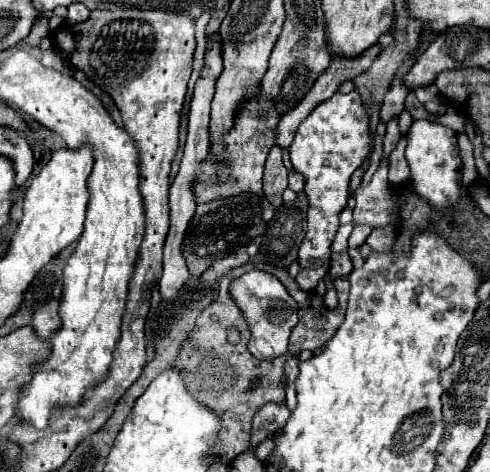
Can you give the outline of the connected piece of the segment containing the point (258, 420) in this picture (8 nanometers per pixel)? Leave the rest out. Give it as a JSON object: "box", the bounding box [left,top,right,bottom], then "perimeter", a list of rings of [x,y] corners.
{"box":[248,403,290,449],"perimeter":[[[266,403],[264,407],[260,407],[256,417],[252,419],[254,425],[252,425],[248,449],[254,449],[260,441],[264,441],[266,437],[280,431],[282,425],[288,421],[288,417],[290,417],[290,411],[288,411],[286,403]]]}

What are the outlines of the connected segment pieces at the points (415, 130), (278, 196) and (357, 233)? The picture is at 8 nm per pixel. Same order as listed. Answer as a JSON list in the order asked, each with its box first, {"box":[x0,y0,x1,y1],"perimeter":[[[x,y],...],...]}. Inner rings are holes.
[{"box":[402,119,462,207],"perimeter":[[[416,119],[410,127],[408,135],[408,147],[406,147],[406,159],[412,171],[412,177],[402,189],[416,189],[420,197],[430,201],[432,207],[448,207],[458,201],[460,185],[460,169],[462,169],[462,159],[458,151],[458,139],[456,133],[450,127],[444,127],[434,121],[426,119]]]},{"box":[264,147,288,209],"perimeter":[[[274,147],[266,159],[264,167],[264,193],[266,199],[278,209],[282,205],[282,191],[286,189],[288,169],[282,163],[282,149]]]},{"box":[348,224,373,248],"perimeter":[[[355,224],[348,239],[348,248],[358,248],[365,243],[373,228],[369,225]]]}]

